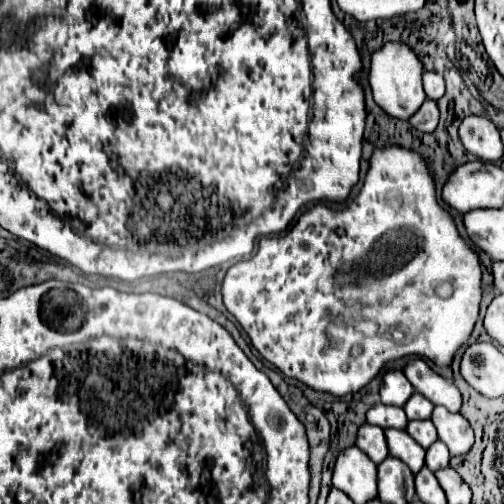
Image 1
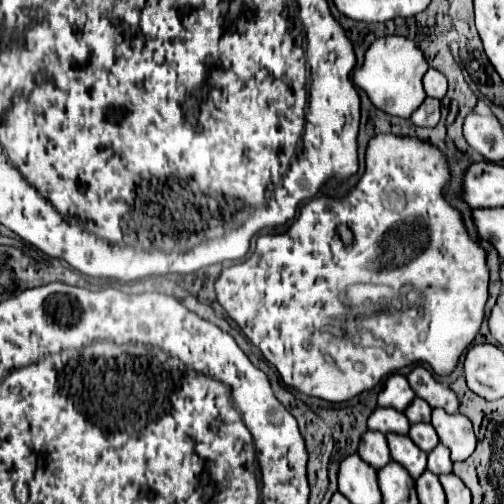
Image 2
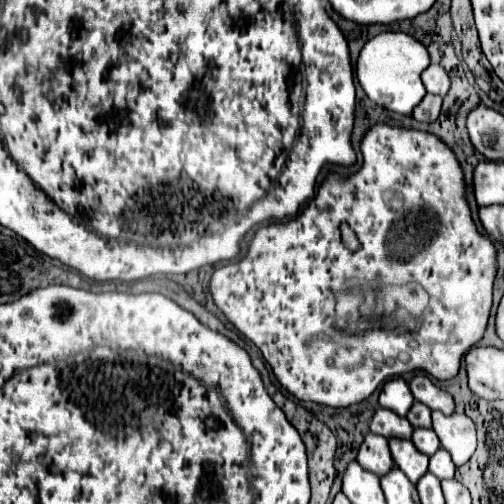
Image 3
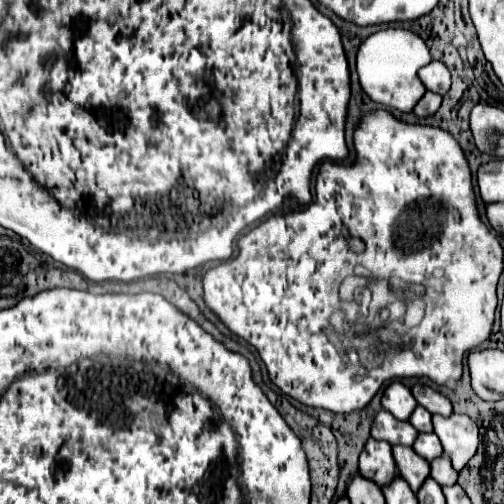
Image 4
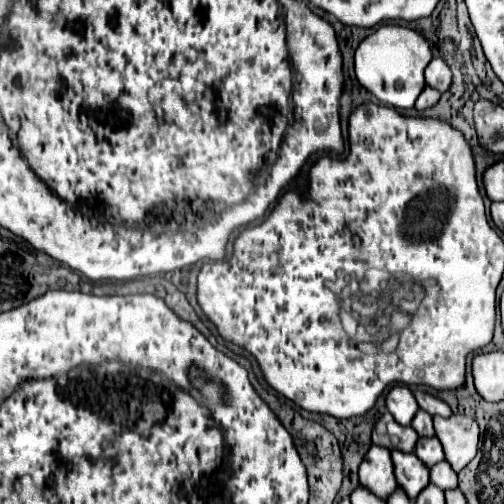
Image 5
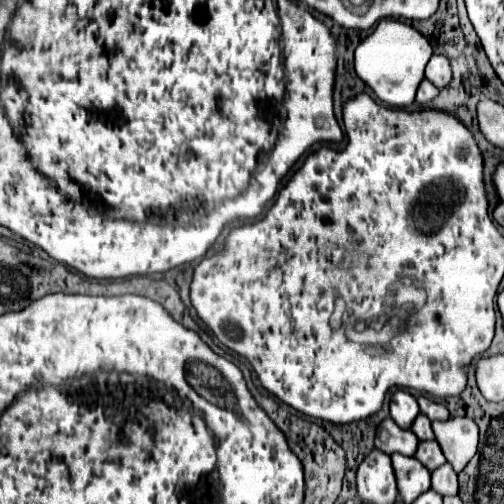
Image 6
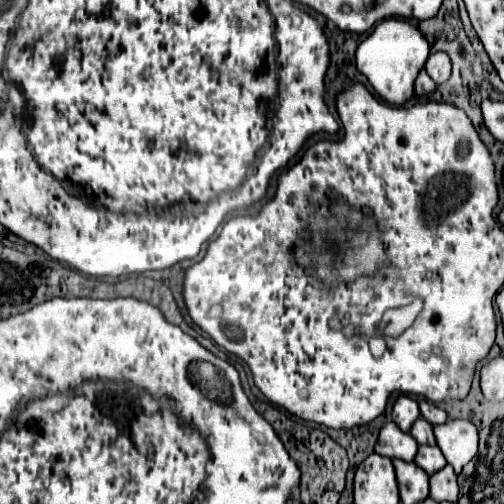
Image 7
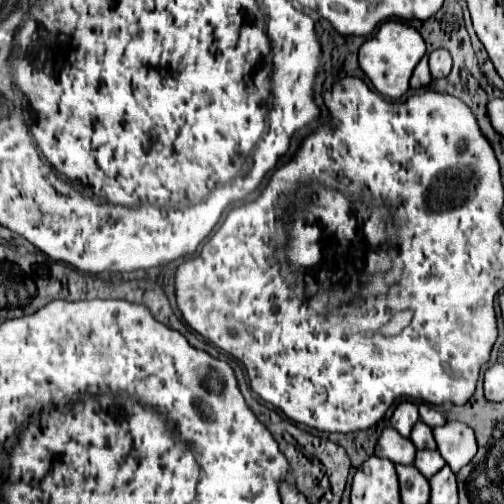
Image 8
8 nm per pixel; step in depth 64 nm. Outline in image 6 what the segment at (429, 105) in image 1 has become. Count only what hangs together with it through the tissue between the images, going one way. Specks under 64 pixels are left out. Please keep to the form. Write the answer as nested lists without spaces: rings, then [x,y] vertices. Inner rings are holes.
[[[424,80],[422,84],[420,84],[420,88],[418,88],[418,94],[416,94],[416,102],[418,104],[428,104],[430,100],[434,100],[436,96],[438,96],[438,88],[432,84],[432,82],[428,82],[428,80]]]

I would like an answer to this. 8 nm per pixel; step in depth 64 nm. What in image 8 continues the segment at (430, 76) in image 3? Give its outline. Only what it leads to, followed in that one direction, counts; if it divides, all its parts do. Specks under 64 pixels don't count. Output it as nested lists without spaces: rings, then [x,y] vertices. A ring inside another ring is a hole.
[[[434,50],[434,52],[428,56],[428,62],[430,62],[430,72],[432,72],[432,78],[434,78],[434,80],[444,78],[444,76],[450,74],[452,58],[450,58],[450,52],[448,52],[448,50]]]

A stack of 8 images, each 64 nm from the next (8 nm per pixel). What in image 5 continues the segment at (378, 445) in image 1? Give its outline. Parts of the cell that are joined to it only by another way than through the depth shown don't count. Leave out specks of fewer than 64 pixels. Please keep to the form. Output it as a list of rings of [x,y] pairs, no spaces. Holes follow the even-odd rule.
[[[376,444],[370,446],[360,464],[360,482],[380,498],[388,498],[388,494],[394,492],[398,484],[394,478],[394,464],[388,448]]]

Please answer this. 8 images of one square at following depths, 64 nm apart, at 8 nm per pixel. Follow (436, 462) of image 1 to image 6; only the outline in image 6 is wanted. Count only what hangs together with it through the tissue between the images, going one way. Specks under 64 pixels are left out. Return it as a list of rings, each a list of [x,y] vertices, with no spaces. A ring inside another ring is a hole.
[[[442,464],[440,468],[432,470],[432,488],[440,492],[442,496],[446,494],[456,494],[458,492],[458,480],[456,472],[452,470],[450,464]]]

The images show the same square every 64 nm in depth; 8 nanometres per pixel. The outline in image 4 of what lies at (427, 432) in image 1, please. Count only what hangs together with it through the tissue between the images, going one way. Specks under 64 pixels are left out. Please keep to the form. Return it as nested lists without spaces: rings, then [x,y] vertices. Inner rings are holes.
[[[420,432],[418,438],[416,438],[416,442],[414,442],[414,450],[422,458],[432,460],[432,458],[436,458],[436,456],[442,454],[442,444],[440,444],[440,440],[438,440],[438,436],[434,432],[430,432],[430,434]]]

